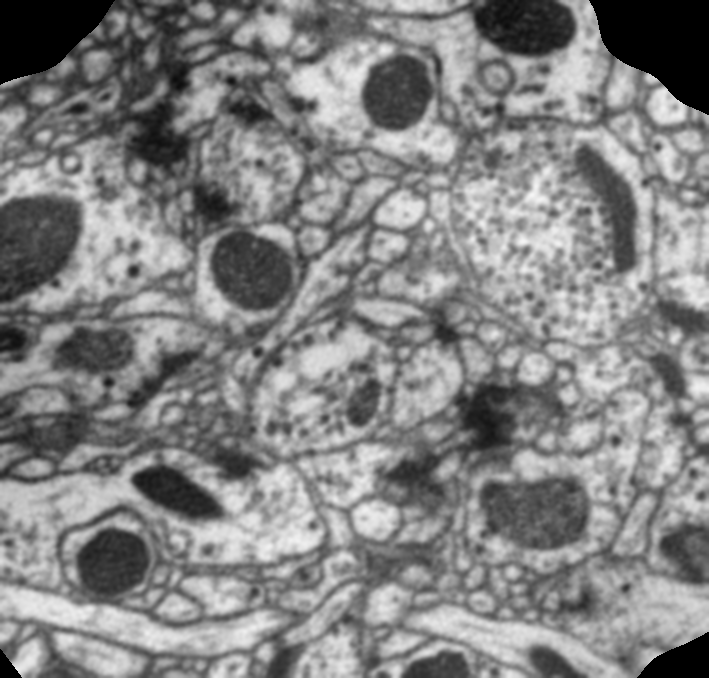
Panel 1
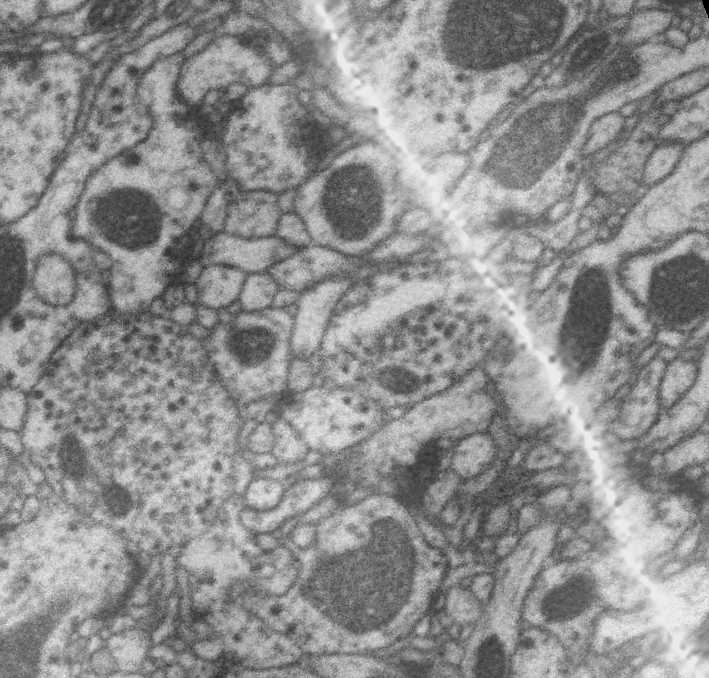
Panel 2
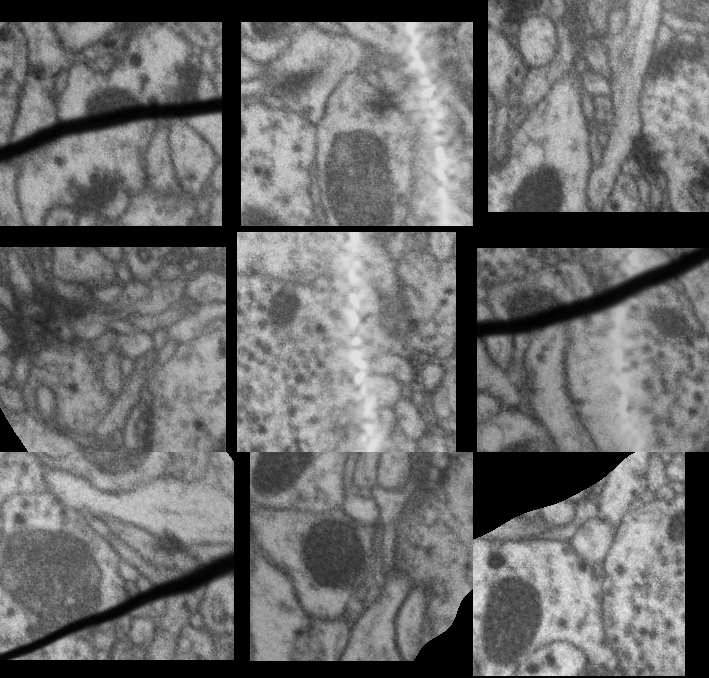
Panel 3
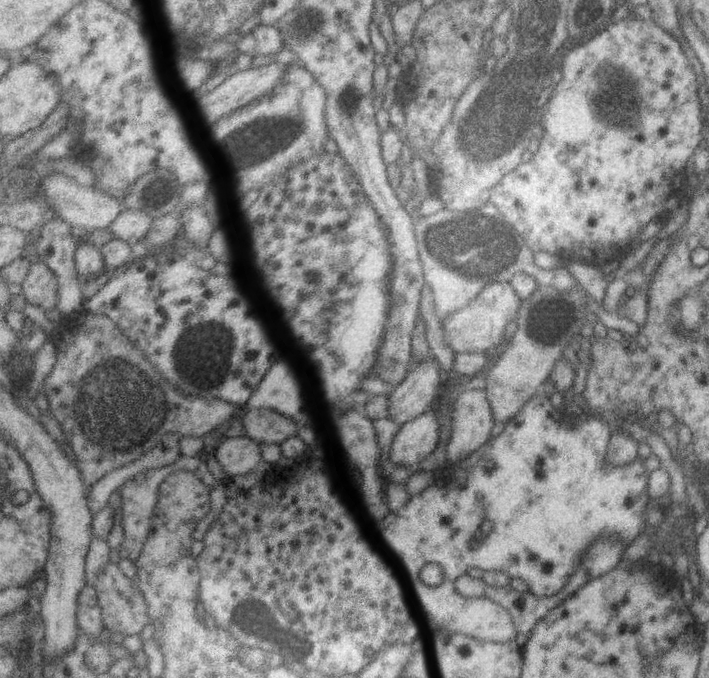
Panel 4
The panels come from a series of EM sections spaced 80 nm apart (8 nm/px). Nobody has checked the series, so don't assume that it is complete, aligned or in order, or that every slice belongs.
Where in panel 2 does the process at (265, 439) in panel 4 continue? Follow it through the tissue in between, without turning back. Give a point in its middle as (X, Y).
(288, 447)

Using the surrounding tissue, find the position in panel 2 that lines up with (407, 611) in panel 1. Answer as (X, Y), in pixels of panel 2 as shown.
(533, 533)

